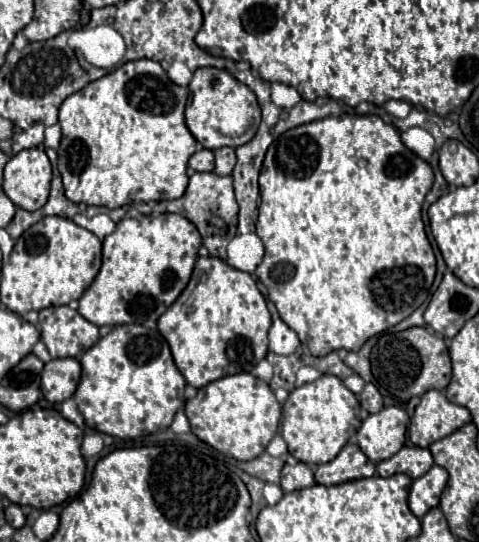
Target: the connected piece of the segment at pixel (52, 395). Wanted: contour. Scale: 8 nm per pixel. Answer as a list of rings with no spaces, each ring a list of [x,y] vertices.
[[[51,359],[41,373],[41,393],[49,403],[63,403],[73,397],[81,377],[81,363],[77,359]]]

